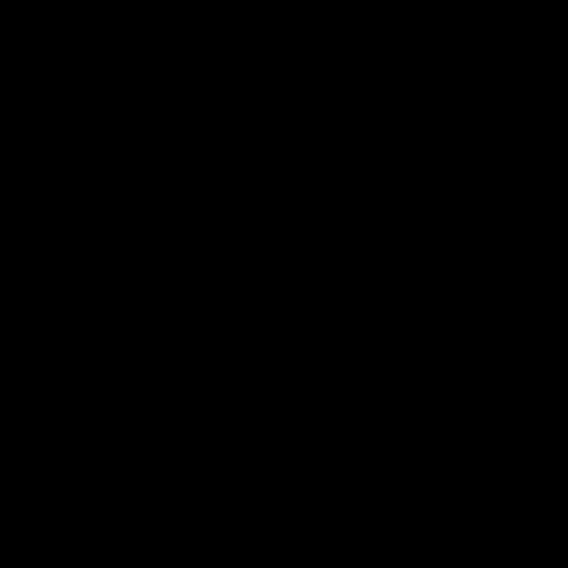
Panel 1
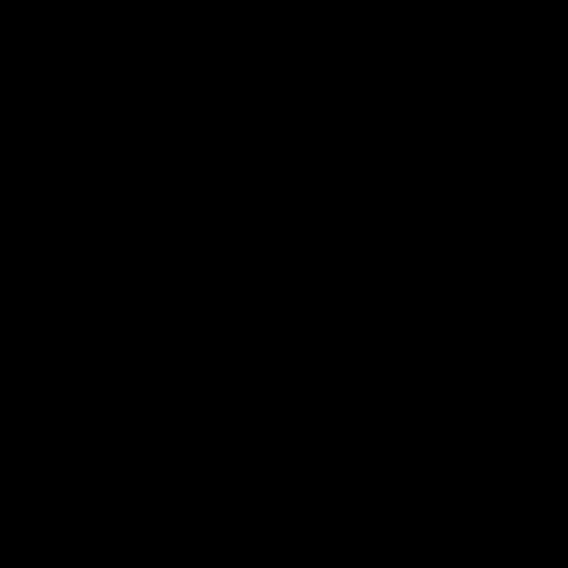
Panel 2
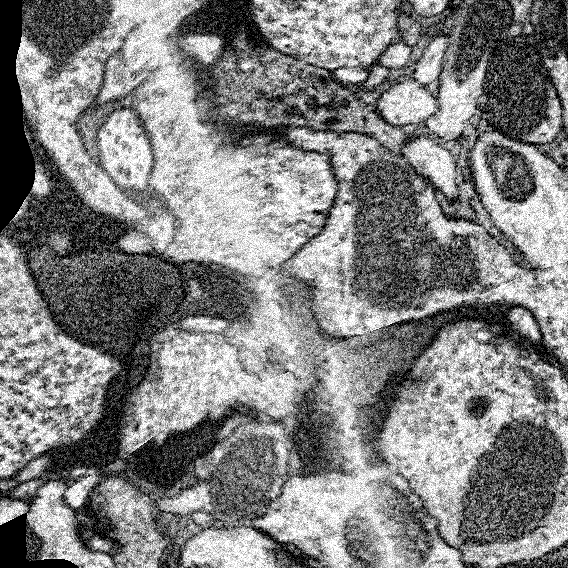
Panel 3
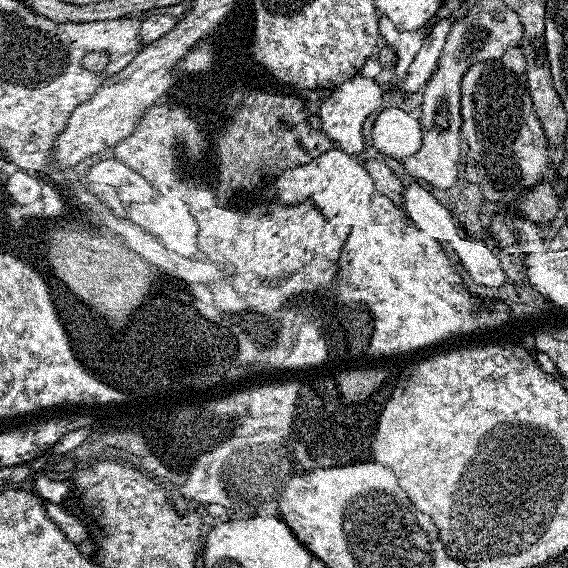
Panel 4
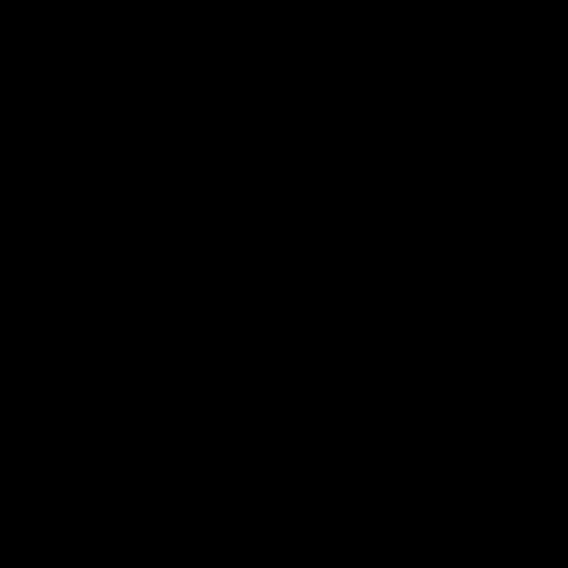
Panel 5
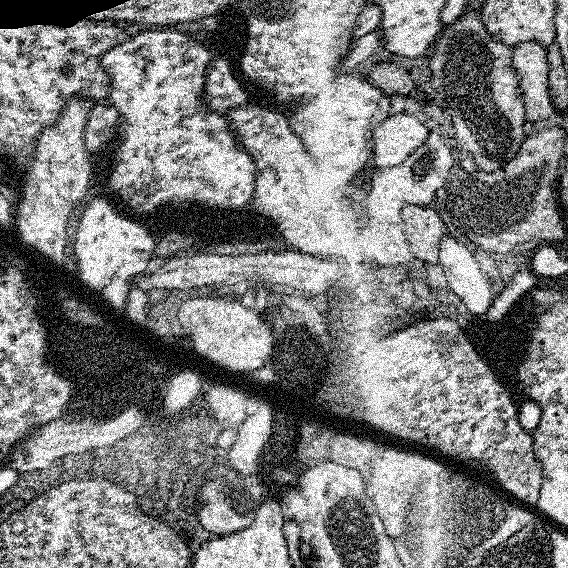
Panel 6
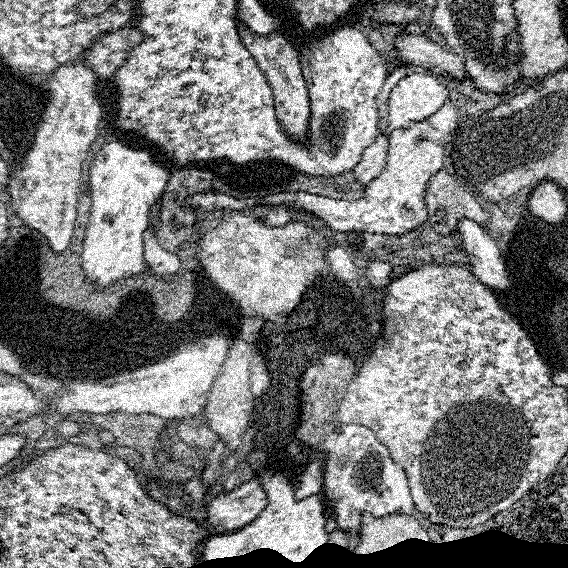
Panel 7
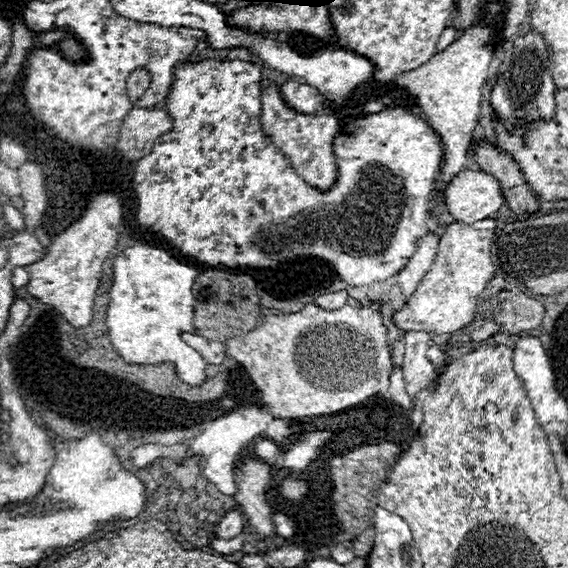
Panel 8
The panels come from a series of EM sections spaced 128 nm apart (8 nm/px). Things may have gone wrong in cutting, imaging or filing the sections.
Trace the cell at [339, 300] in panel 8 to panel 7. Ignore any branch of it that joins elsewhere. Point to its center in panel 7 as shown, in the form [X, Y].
[278, 218]

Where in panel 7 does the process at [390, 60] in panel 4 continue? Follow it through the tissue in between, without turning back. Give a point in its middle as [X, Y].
[414, 49]

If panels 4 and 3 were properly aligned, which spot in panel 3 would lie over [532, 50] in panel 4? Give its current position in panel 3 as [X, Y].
[551, 26]

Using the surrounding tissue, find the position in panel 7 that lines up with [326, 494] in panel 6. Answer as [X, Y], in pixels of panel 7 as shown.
[337, 455]

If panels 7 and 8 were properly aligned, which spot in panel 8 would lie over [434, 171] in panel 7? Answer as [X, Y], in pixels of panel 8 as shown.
[482, 265]

